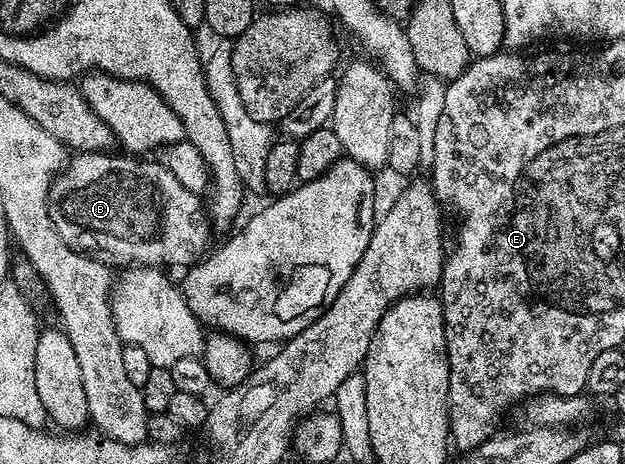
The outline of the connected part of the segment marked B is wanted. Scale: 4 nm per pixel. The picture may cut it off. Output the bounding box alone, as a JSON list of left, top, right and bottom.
[49,152,211,270]

